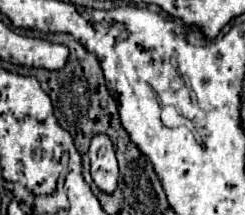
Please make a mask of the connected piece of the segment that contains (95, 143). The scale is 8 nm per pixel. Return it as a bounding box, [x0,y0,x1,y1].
[89,134,119,192]

